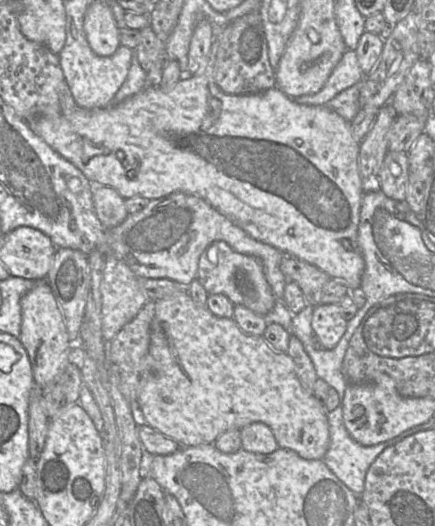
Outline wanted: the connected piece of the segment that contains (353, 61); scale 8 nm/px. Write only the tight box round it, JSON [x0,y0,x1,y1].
[293,49,365,106]

